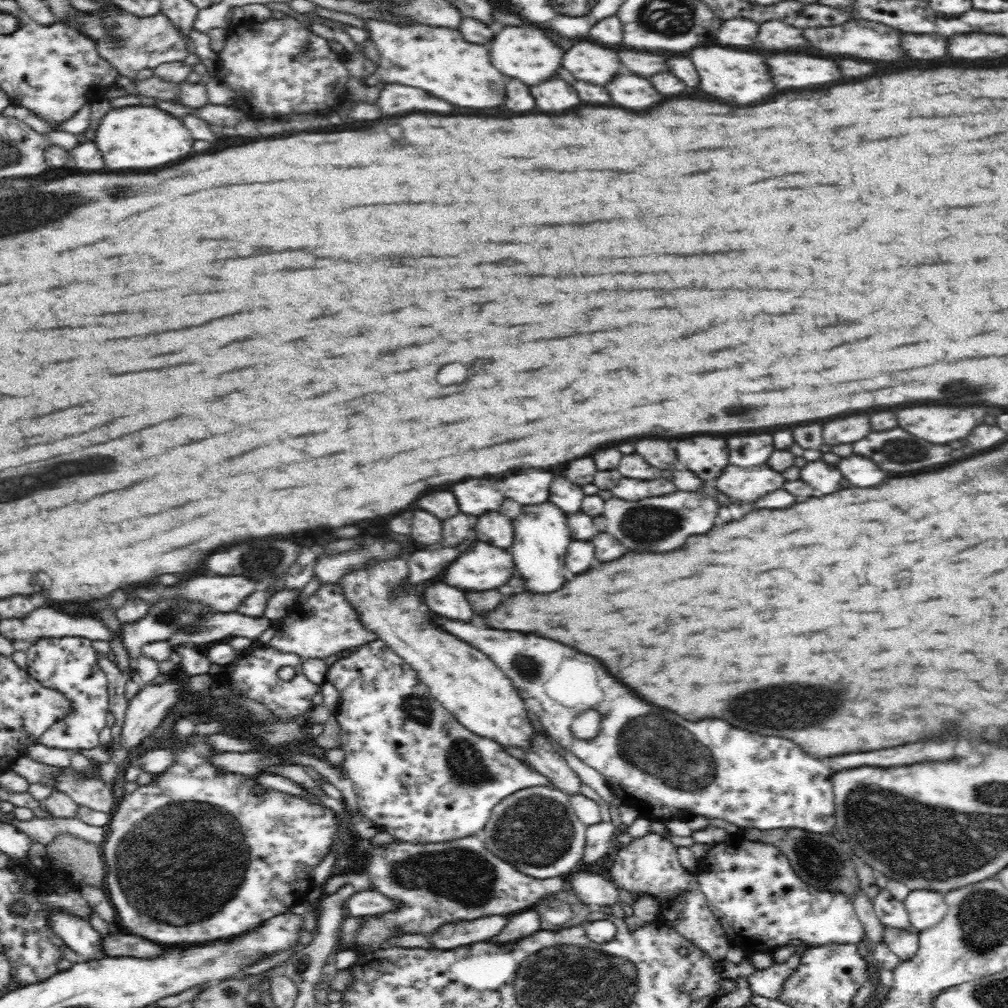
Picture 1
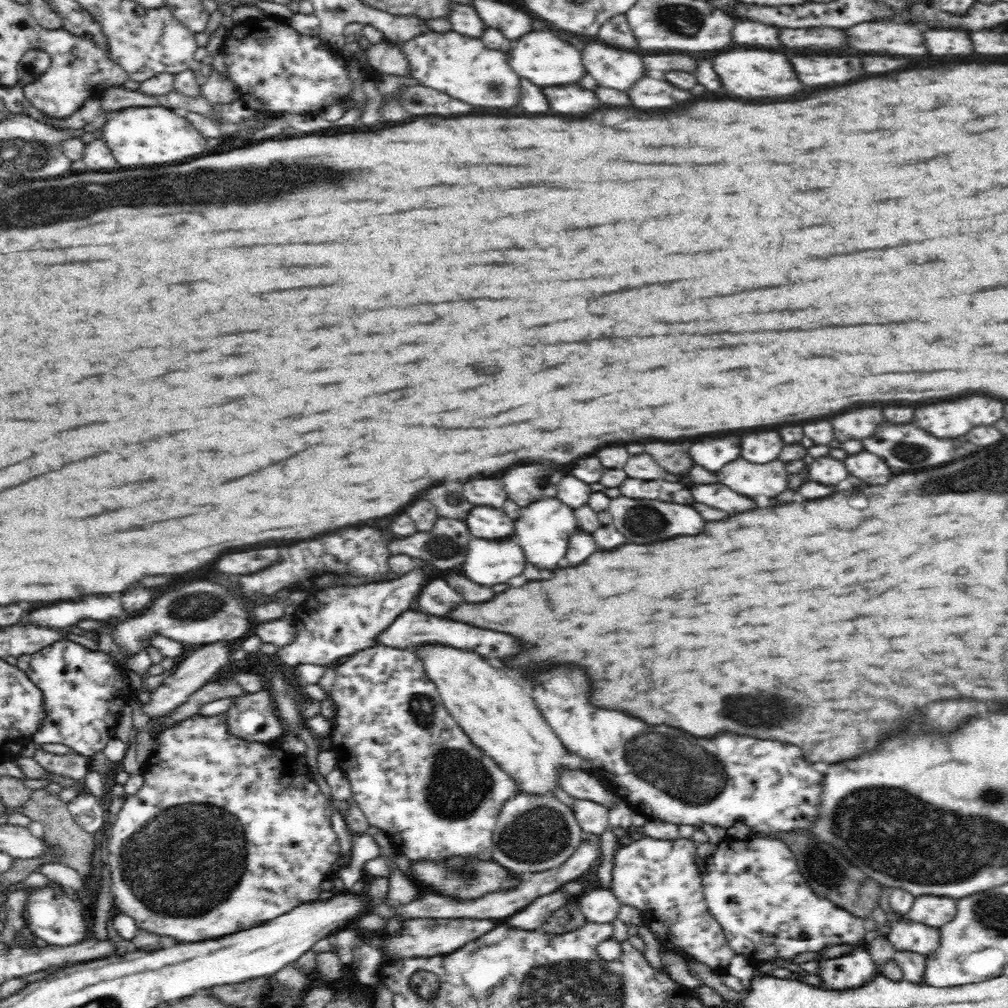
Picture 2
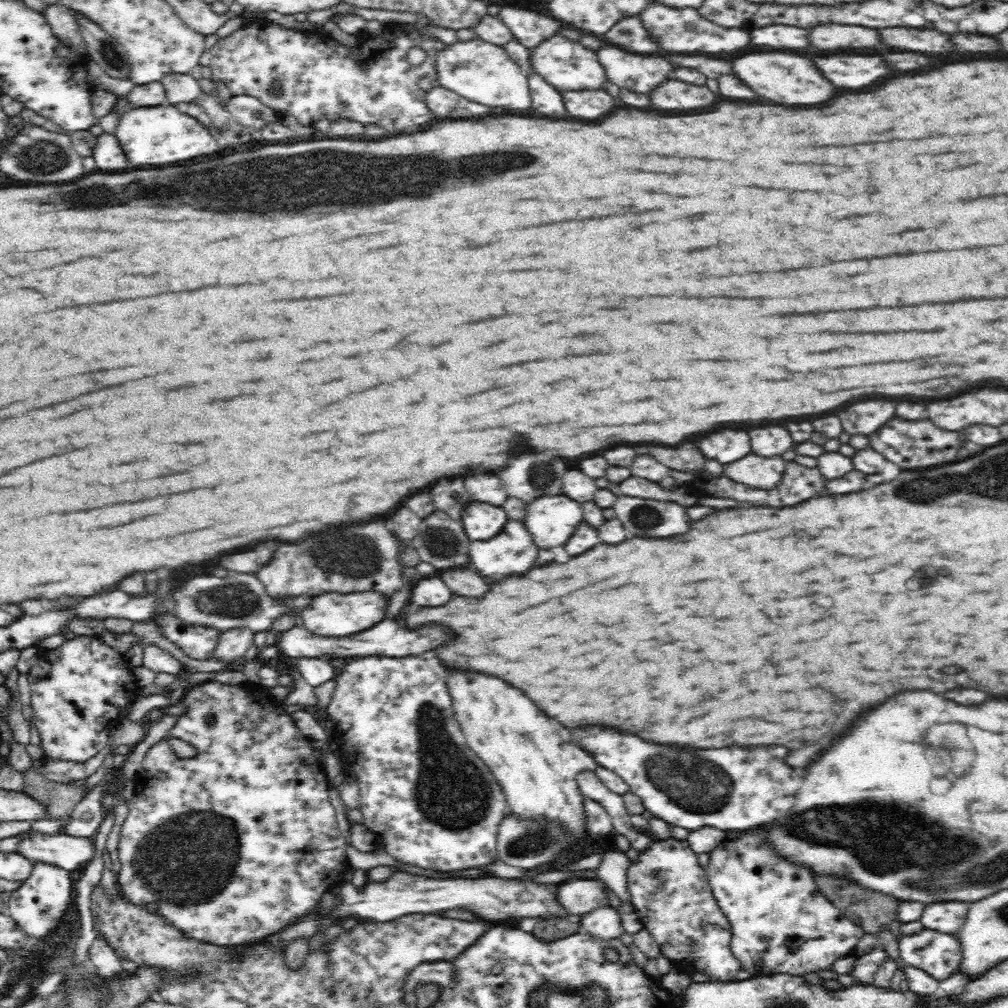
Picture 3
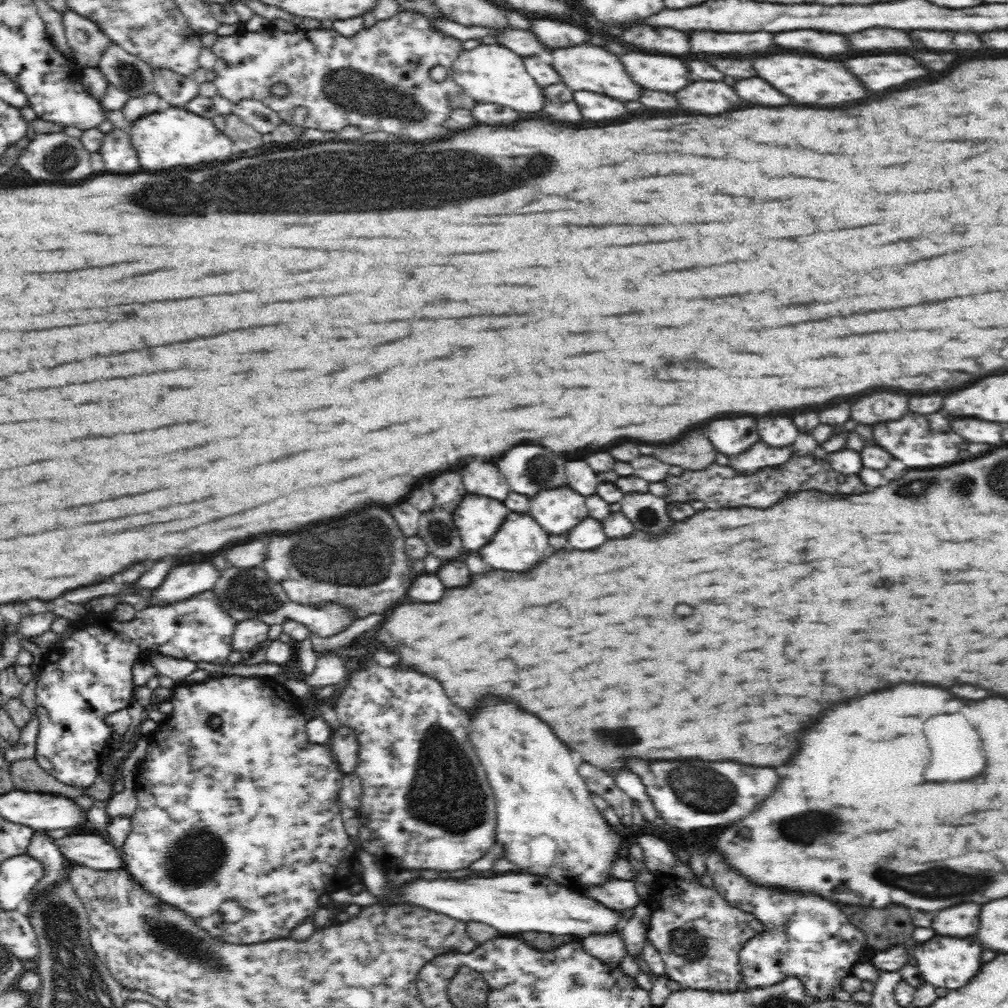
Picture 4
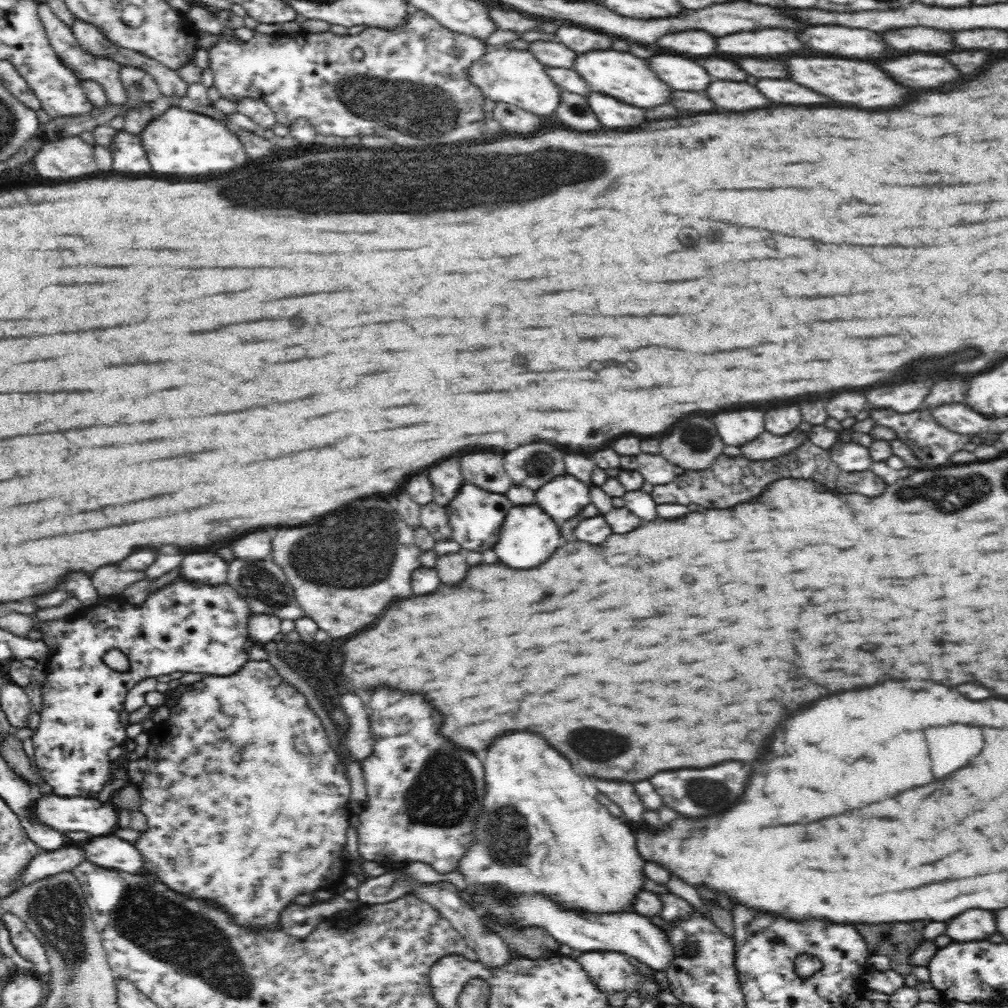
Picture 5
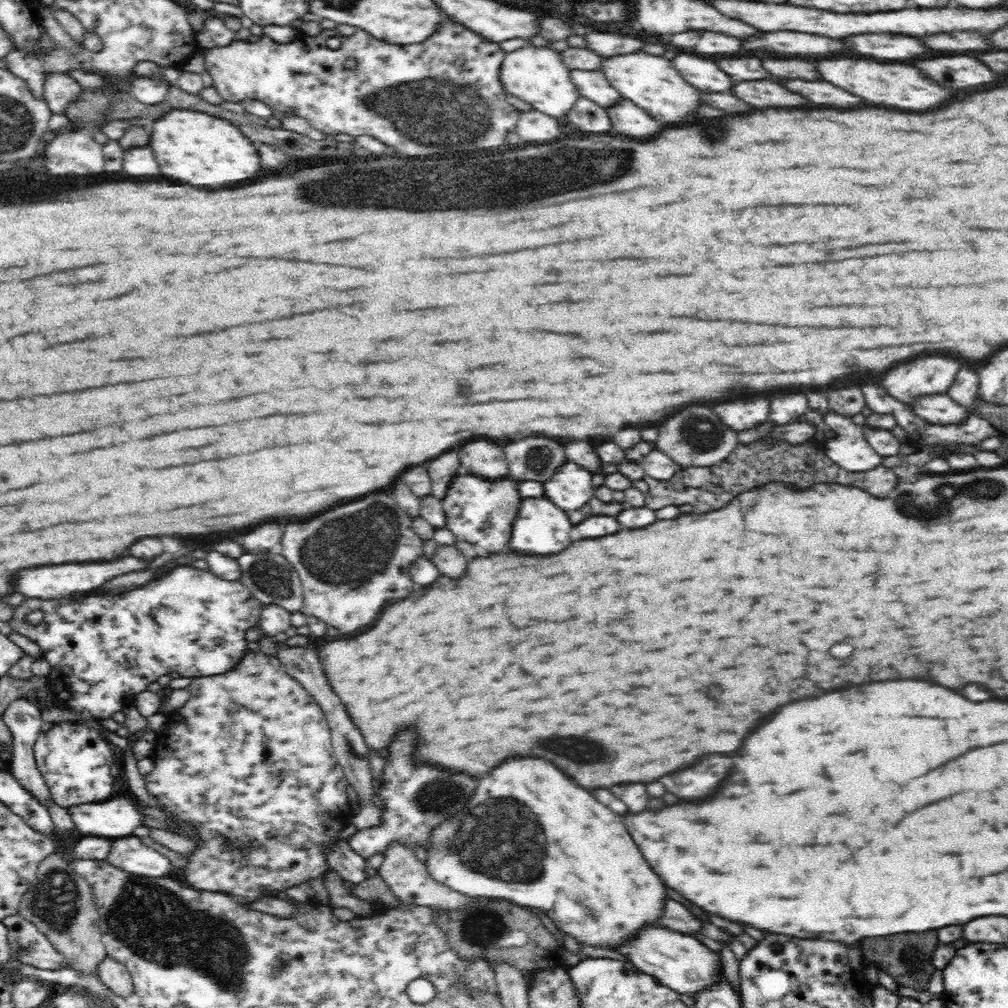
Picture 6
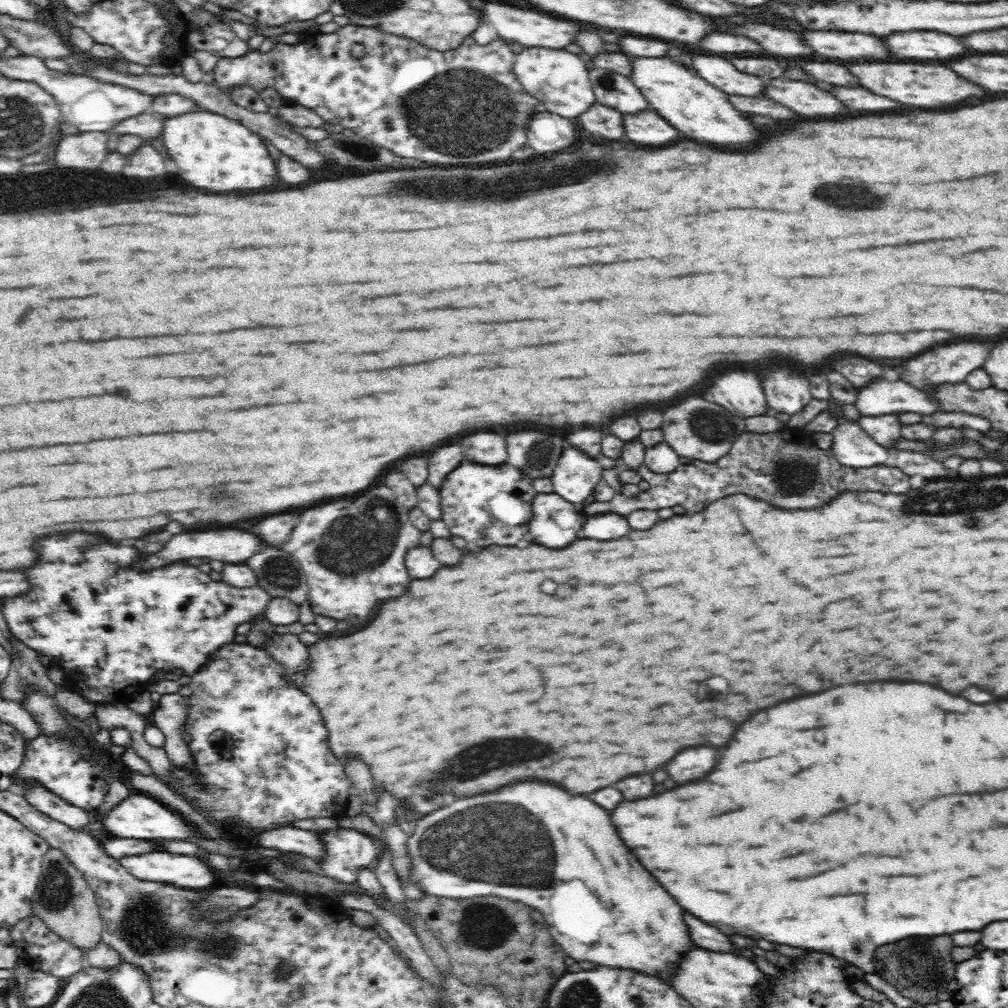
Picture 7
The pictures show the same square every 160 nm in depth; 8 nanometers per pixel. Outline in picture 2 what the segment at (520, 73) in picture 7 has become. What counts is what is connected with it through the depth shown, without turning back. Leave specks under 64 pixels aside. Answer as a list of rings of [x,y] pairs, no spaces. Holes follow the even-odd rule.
[[[450,29],[446,32],[422,31],[412,38],[396,42],[384,38],[384,42],[393,45],[404,55],[404,59],[408,63],[407,76],[422,86],[440,90],[456,100],[462,100],[464,104],[478,106],[478,108],[512,108],[512,106],[516,106],[516,94],[520,92],[516,74],[512,74],[512,70],[508,70],[508,64],[504,62],[502,51],[489,49],[478,37],[469,37]]]

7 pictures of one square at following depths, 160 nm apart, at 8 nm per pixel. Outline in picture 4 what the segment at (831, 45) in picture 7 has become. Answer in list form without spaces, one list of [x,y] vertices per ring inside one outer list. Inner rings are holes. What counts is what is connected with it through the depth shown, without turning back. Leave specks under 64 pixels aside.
[[[690,30],[686,32],[692,54],[750,54],[766,52],[774,44],[768,32],[712,32],[712,30]]]

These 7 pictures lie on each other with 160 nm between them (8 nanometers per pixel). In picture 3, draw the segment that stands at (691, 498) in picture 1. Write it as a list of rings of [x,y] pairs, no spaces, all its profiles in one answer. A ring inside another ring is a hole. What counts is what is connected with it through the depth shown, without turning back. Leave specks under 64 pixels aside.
[[[622,496],[616,500],[612,508],[616,518],[622,522],[628,538],[678,536],[678,534],[686,534],[692,524],[686,508],[676,504]]]

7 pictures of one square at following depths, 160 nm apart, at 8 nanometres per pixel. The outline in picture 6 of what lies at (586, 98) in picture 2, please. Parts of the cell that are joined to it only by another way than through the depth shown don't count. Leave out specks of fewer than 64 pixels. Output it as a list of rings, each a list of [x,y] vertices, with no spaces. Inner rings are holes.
[[[618,99],[613,105],[605,108],[612,128],[624,136],[652,136],[656,130],[660,130],[660,124],[650,118],[639,106],[632,106],[632,102],[624,102]]]

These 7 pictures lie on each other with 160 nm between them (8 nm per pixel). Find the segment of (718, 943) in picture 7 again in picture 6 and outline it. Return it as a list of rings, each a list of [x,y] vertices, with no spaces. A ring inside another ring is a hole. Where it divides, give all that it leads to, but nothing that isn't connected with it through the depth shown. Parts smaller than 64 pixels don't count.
[[[668,896],[663,898],[661,913],[658,915],[657,922],[685,935],[693,934],[696,936],[696,932],[699,932],[699,920],[686,909],[686,906]]]

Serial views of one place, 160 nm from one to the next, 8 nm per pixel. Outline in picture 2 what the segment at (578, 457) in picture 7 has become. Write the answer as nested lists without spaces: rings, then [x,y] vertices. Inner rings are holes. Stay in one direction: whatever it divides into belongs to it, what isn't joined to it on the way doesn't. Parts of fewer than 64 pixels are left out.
[[[548,498],[548,500],[536,502],[532,506],[526,506],[521,512],[520,518],[514,522],[516,530],[514,530],[512,540],[520,546],[526,562],[530,566],[534,566],[536,570],[550,570],[550,572],[558,570],[560,560],[568,552],[568,540],[576,532],[572,510],[566,504],[562,504],[560,500]]]

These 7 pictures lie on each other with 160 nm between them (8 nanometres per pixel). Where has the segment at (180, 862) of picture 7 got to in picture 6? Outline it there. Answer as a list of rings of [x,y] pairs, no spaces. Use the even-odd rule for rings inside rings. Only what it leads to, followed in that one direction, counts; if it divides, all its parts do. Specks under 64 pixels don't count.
[[[135,834],[111,839],[105,859],[112,866],[132,874],[147,877],[170,876],[170,859],[144,845]]]

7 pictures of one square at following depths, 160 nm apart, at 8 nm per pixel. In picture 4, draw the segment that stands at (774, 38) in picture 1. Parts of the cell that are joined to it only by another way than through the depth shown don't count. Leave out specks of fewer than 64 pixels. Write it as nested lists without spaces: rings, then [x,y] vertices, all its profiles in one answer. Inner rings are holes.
[[[862,30],[846,36],[850,48],[856,50],[890,50],[912,46],[902,30]]]

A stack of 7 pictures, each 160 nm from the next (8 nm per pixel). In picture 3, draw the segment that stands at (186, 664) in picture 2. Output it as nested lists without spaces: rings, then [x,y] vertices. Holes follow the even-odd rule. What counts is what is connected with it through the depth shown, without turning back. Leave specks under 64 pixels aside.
[[[234,628],[221,633],[217,638],[208,660],[222,660],[229,662],[244,657],[244,653],[252,646],[254,632],[246,628]]]

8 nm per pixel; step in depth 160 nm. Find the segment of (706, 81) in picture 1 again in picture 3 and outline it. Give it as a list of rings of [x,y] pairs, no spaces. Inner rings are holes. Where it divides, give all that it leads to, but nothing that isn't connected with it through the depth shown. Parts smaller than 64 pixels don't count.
[[[760,52],[760,54],[744,54],[730,62],[734,76],[748,86],[756,96],[772,100],[776,104],[820,104],[834,96],[836,90],[812,70],[812,62],[808,58],[790,54],[790,52]]]

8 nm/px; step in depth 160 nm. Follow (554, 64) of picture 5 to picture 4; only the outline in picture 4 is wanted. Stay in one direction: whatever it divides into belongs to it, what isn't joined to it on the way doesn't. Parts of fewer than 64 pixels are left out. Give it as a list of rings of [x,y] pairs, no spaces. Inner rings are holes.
[[[510,24],[498,30],[496,36],[494,36],[494,40],[500,46],[508,48],[520,56],[538,56],[544,50],[548,52],[551,50],[547,46],[537,42],[535,36],[530,31],[514,28]]]

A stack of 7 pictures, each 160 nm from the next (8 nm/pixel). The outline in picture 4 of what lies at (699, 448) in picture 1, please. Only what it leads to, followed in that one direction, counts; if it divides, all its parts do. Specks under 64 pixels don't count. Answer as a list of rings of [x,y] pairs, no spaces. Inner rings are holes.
[[[734,418],[728,422],[712,422],[708,428],[708,440],[716,446],[716,450],[726,456],[734,456],[746,452],[752,445],[760,442],[757,432],[748,434],[748,430],[756,430],[756,422],[752,418]]]

